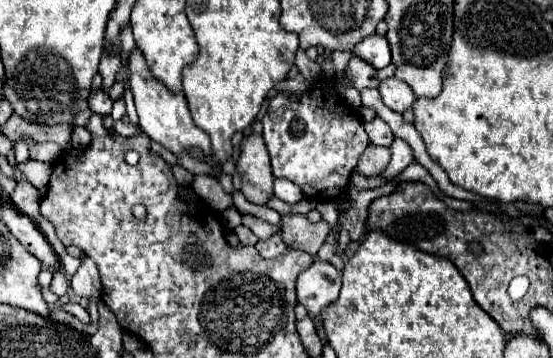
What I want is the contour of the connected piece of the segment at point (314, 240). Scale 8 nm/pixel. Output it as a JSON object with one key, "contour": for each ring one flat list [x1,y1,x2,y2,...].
{"contour":[[283,215,283,241,291,249,307,251,315,257,325,237,329,235,329,225,321,219,319,223,309,223,305,215]]}

